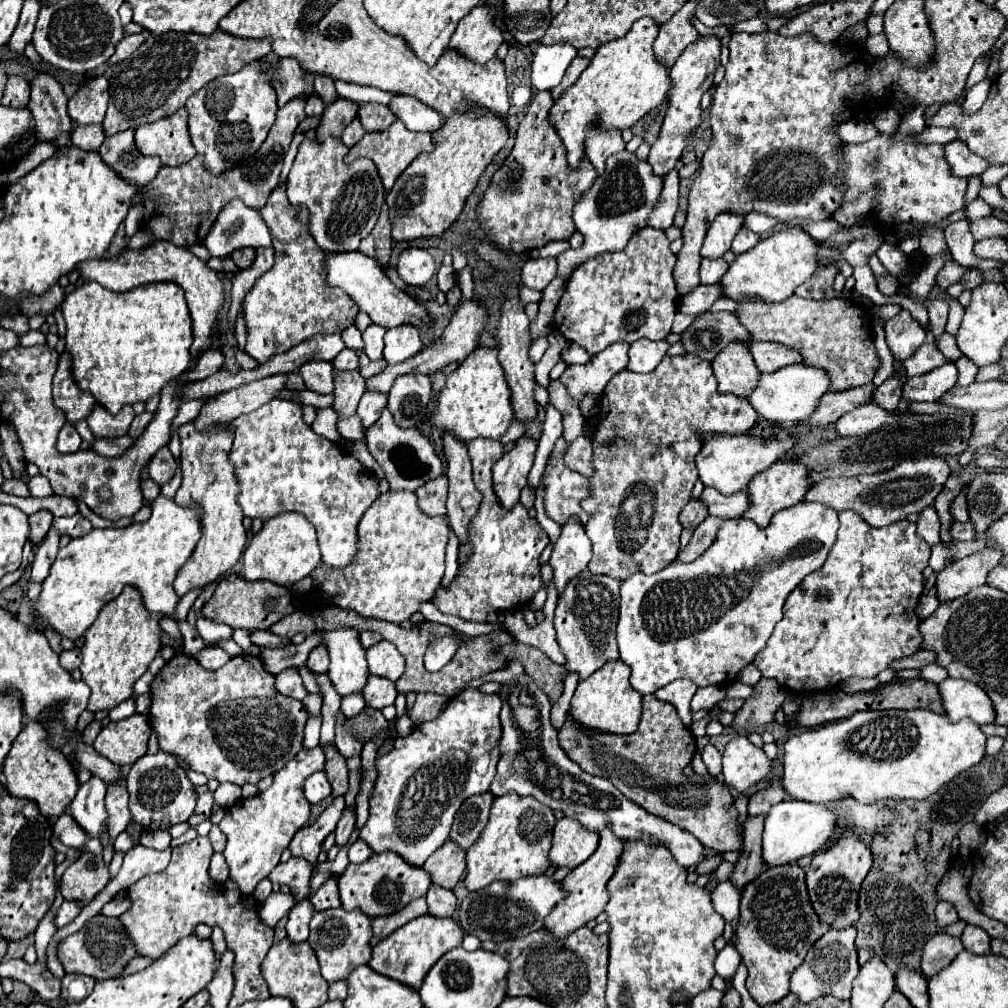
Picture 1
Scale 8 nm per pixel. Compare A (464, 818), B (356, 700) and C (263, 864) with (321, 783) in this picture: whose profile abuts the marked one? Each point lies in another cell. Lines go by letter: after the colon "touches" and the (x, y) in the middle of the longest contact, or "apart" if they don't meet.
A: apart
B: apart
C: touches (302, 785)

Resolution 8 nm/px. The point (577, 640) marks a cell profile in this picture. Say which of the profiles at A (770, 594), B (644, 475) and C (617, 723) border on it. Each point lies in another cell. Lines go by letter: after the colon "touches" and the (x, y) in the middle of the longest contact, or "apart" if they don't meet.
A: touches (618, 620)
B: touches (603, 574)
C: touches (599, 669)

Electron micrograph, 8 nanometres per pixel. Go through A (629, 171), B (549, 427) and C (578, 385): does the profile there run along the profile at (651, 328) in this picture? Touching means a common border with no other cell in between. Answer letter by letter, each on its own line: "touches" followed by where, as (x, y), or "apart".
A: touches (607, 251)
B: apart
C: touches (612, 344)

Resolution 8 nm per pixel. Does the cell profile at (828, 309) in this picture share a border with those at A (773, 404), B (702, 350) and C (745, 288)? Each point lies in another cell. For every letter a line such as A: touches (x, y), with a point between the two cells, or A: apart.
A: touches (825, 370)
B: touches (745, 325)
C: touches (763, 301)

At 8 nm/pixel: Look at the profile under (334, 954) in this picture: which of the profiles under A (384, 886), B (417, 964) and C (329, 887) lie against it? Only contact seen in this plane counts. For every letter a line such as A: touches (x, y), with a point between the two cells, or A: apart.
A: touches (358, 911)
B: touches (371, 955)
C: touches (327, 909)

